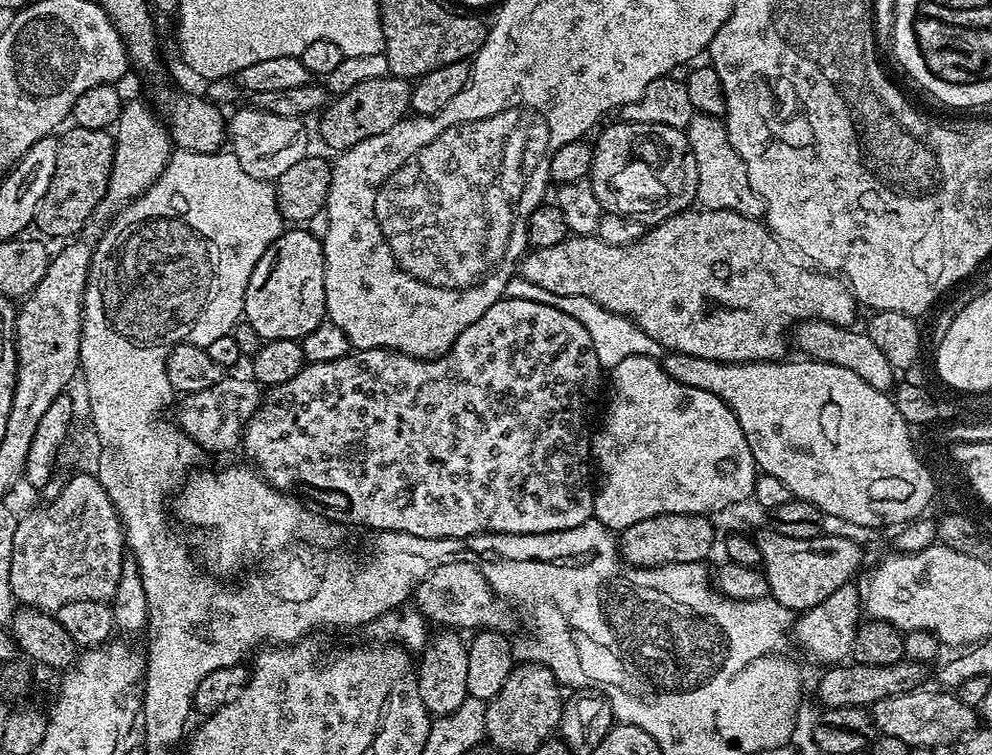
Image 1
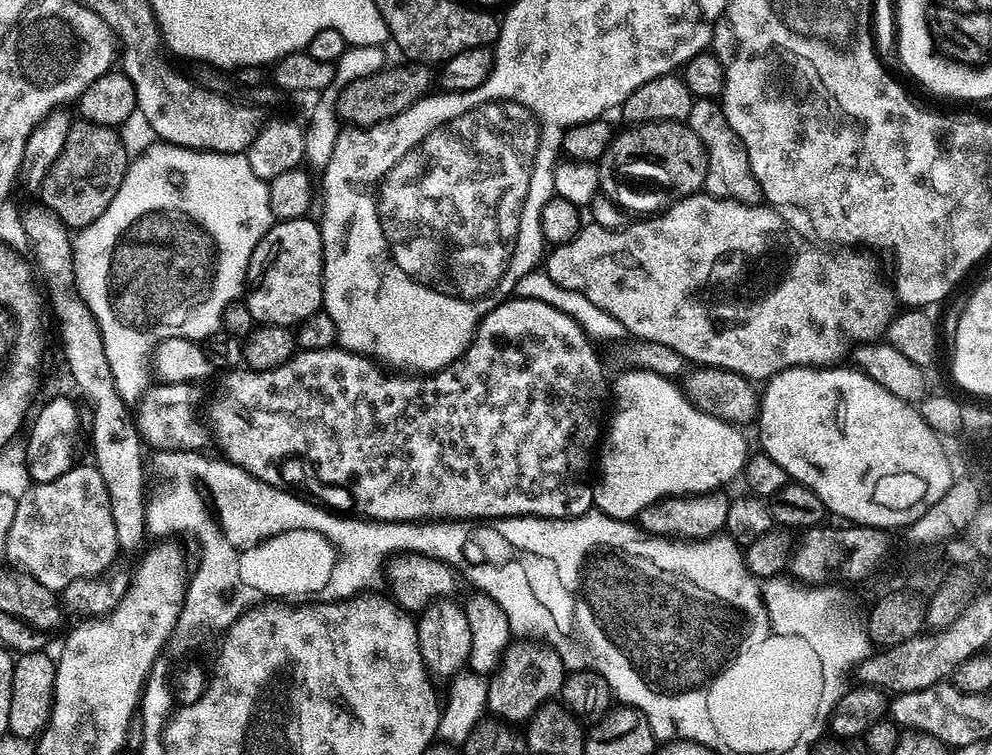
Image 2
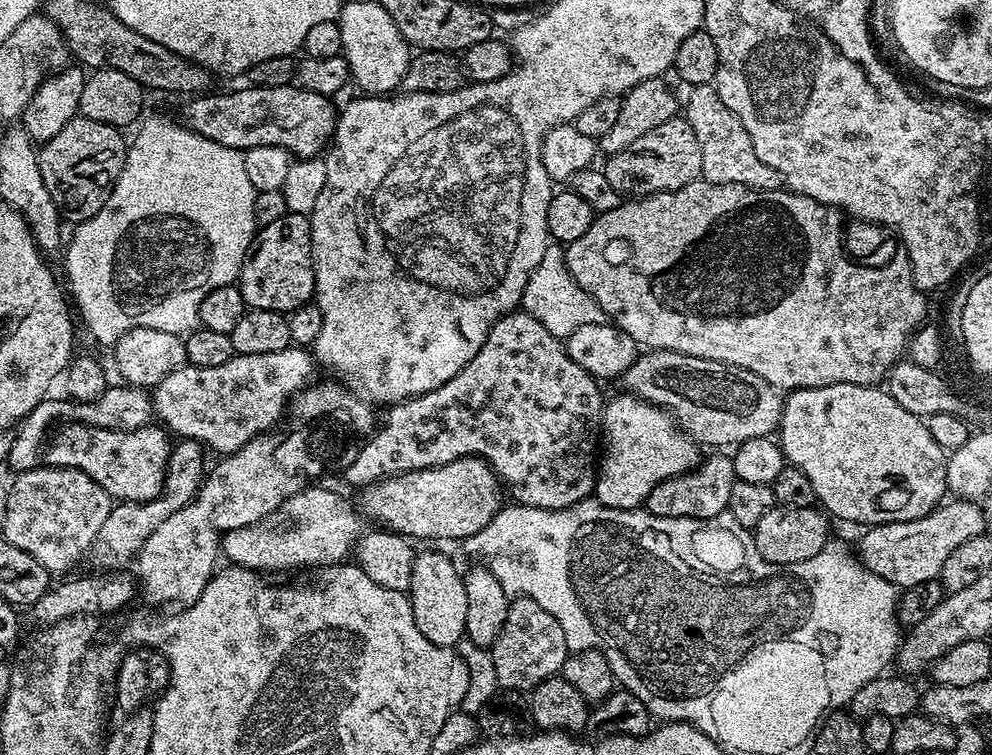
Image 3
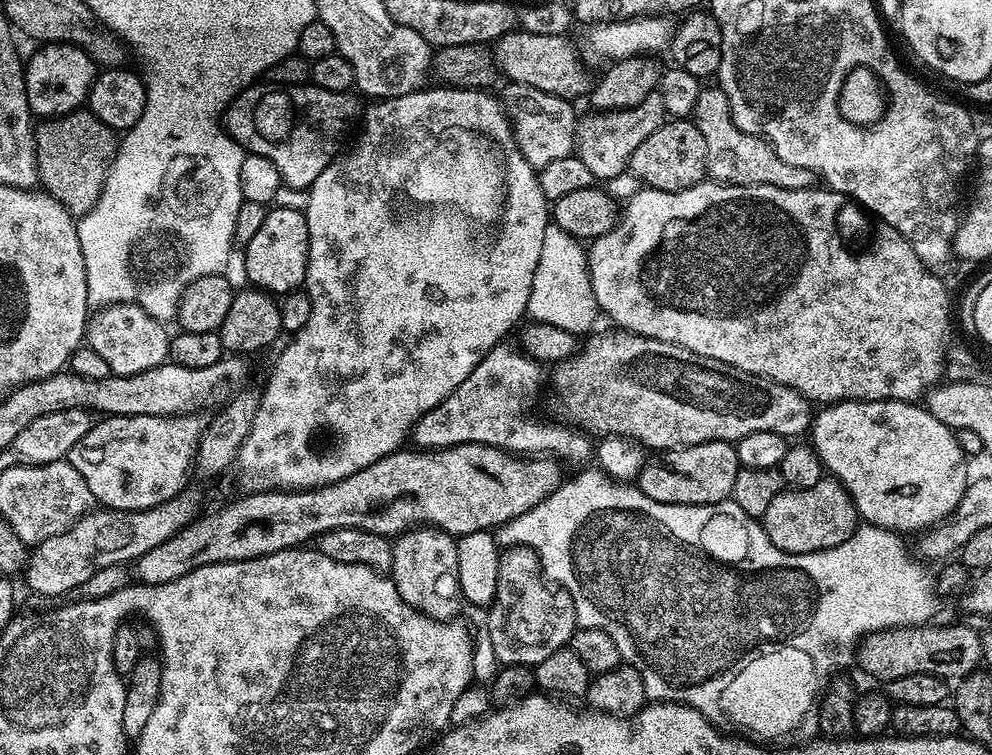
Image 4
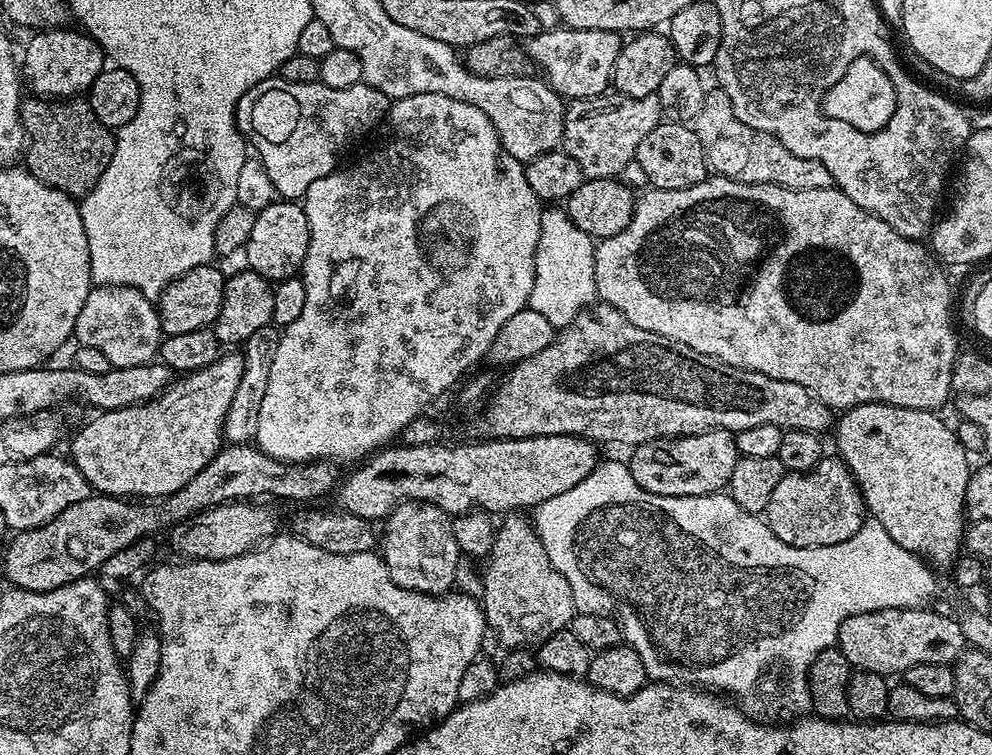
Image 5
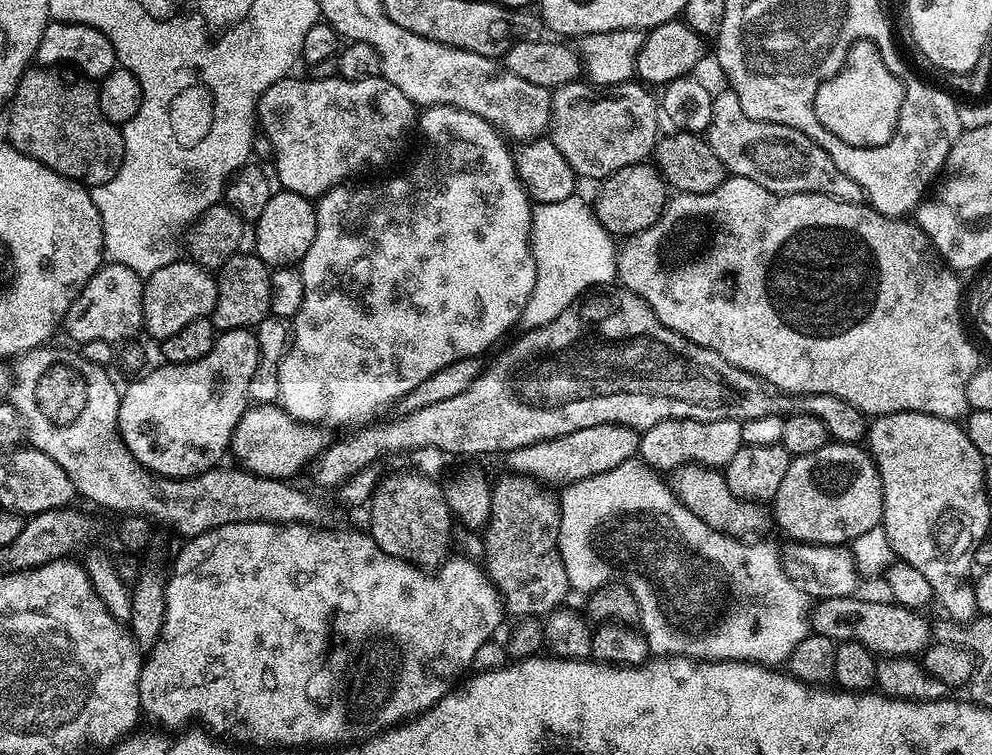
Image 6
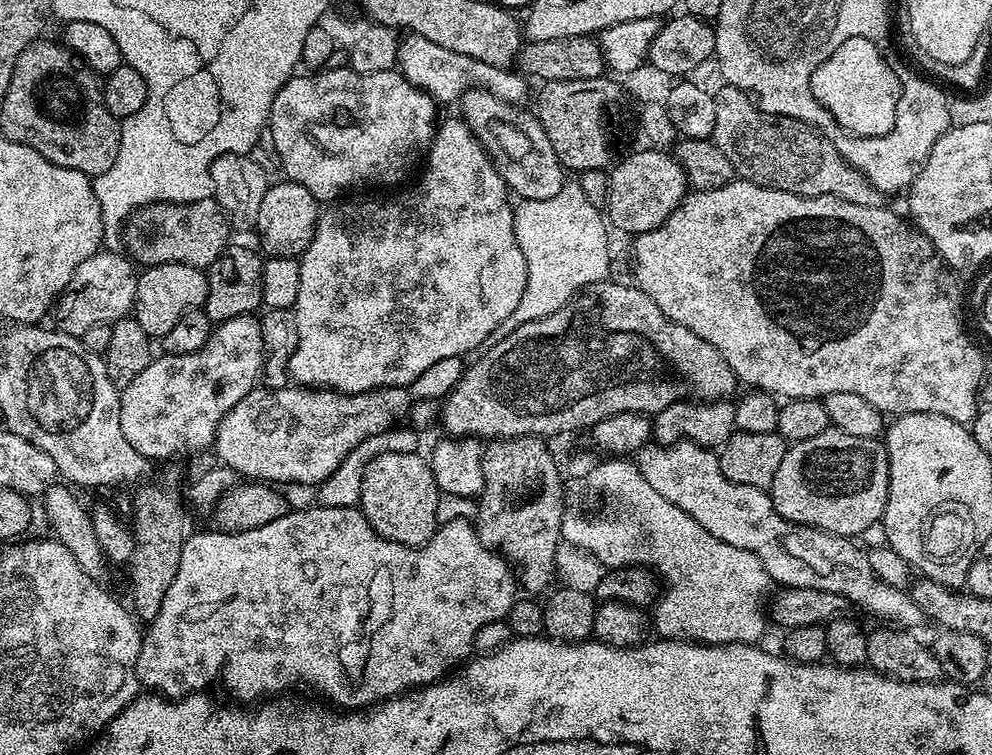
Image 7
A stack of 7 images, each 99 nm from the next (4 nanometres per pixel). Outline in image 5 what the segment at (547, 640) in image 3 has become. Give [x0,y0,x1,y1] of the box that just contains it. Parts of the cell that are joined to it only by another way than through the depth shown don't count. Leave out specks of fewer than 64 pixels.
[482,514,577,649]

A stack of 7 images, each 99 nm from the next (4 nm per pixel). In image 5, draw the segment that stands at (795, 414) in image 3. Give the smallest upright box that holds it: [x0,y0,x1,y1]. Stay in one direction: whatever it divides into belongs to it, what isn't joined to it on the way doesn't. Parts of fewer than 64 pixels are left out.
[834,404,970,565]

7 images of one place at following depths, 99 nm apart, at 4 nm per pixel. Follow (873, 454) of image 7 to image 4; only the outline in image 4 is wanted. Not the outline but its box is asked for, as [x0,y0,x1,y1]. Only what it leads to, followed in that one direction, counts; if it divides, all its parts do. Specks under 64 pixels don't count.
[762,478,858,554]

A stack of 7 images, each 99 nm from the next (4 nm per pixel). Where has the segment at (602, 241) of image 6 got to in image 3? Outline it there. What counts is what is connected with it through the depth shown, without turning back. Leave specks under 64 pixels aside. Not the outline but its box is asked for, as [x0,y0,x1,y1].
[520,242,606,338]

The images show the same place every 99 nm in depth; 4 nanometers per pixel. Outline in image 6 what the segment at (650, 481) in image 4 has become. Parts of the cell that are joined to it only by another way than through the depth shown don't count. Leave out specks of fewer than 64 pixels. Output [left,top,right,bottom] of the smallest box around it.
[638,420,744,474]

